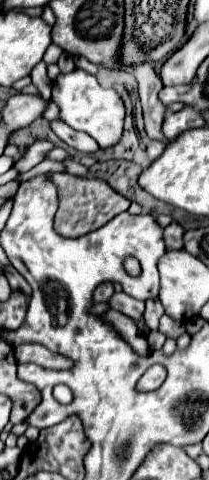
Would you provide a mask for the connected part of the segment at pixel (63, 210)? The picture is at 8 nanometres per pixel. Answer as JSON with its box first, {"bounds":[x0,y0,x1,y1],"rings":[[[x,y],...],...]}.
{"bounds":[49,173,131,237],"rings":[[[51,173],[49,177],[55,181],[55,185],[59,187],[59,195],[61,195],[59,211],[55,215],[57,233],[63,233],[69,237],[85,235],[89,231],[103,227],[103,223],[109,223],[111,217],[127,211],[131,205],[129,199],[113,191],[107,183],[103,183],[103,179],[95,179],[95,177],[85,179],[85,177],[75,177],[69,173]]]}

